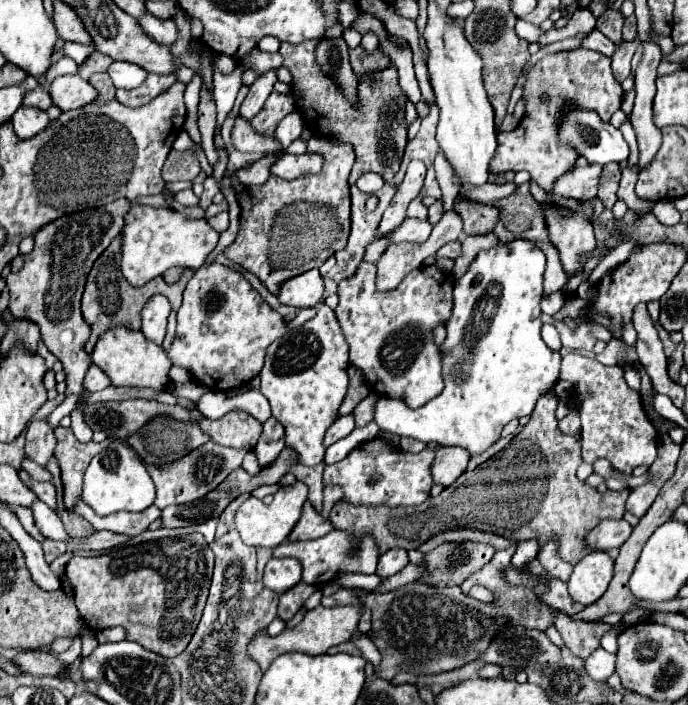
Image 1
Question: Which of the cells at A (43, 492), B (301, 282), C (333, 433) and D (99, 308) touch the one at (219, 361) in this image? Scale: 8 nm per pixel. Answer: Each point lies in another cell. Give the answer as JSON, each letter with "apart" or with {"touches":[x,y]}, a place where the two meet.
{"A":"apart","B":{"touches":[308,307]},"C":"apart","D":{"touches":[183,291]}}

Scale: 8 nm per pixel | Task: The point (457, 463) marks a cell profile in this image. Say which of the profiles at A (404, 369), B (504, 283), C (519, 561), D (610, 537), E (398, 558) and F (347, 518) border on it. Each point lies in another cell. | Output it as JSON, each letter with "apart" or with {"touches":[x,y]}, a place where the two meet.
{"A":"apart","B":{"touches":[459,447]},"C":"apart","D":"apart","E":"apart","F":{"touches":[455,480]}}

